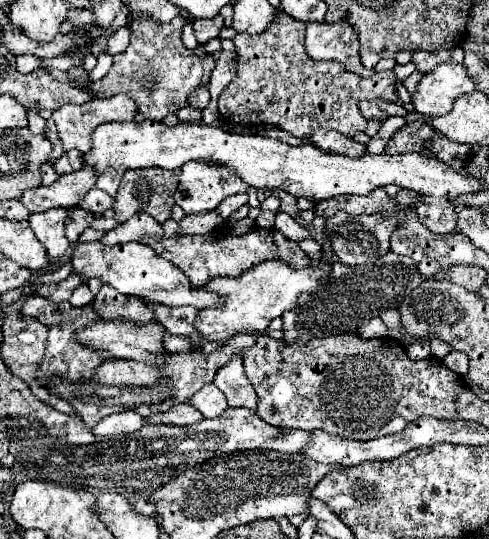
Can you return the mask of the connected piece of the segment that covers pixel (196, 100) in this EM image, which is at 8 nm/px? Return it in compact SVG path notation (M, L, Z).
M207 86L195 90L195 94L189 96L189 106L197 108L197 110L203 110L207 104L209 104L209 88Z

